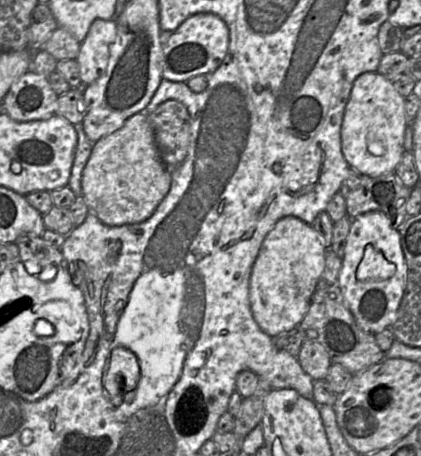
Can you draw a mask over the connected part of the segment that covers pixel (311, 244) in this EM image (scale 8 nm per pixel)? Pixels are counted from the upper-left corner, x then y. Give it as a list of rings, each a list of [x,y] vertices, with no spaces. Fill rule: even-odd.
[[[298,217],[279,219],[261,243],[249,281],[249,304],[258,326],[270,337],[295,329],[306,315],[311,297],[325,268],[326,246],[311,224]]]

